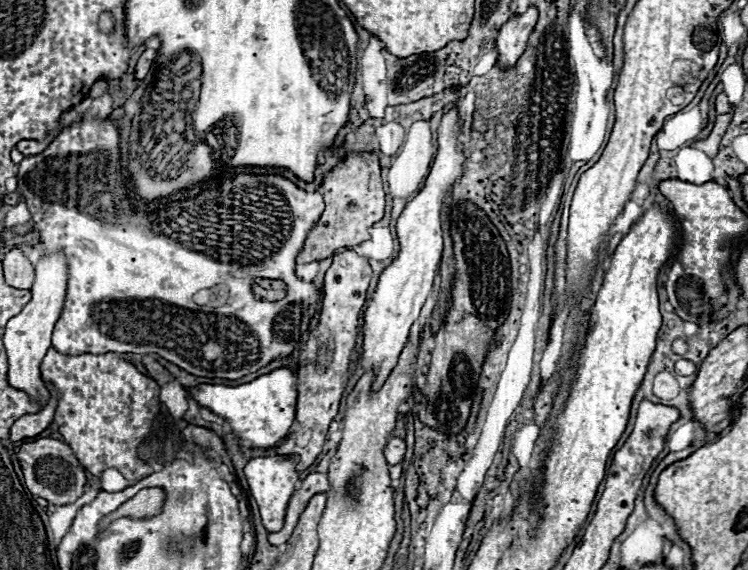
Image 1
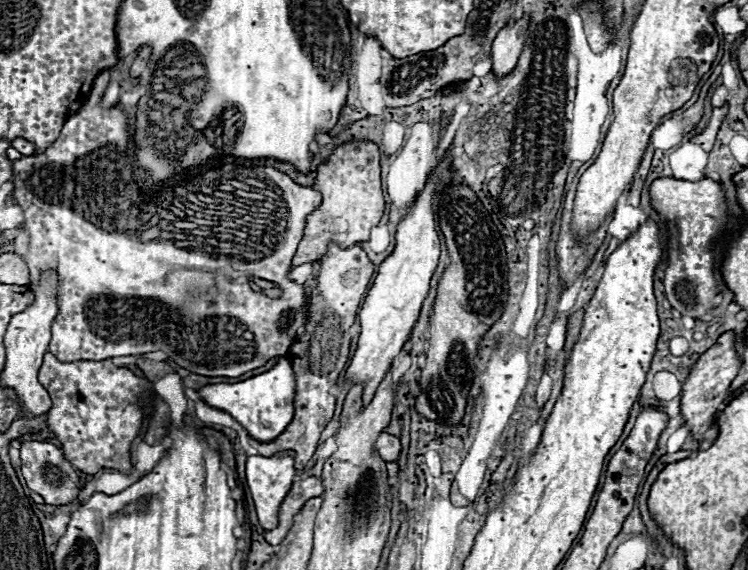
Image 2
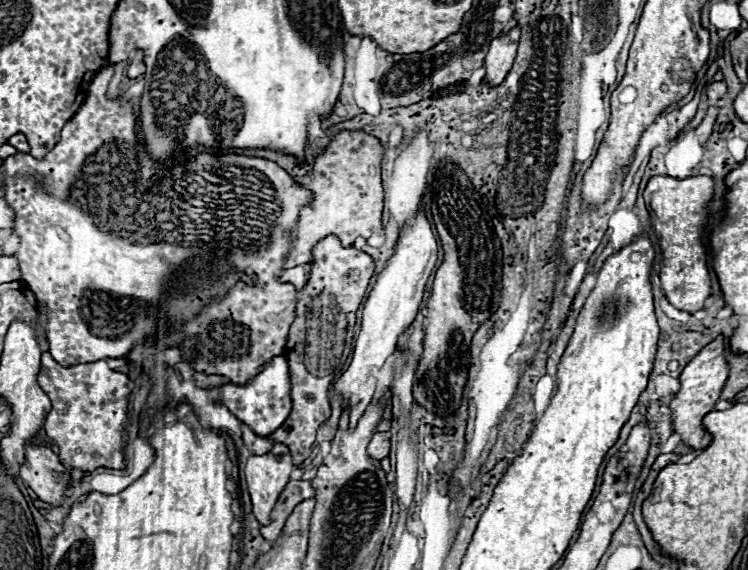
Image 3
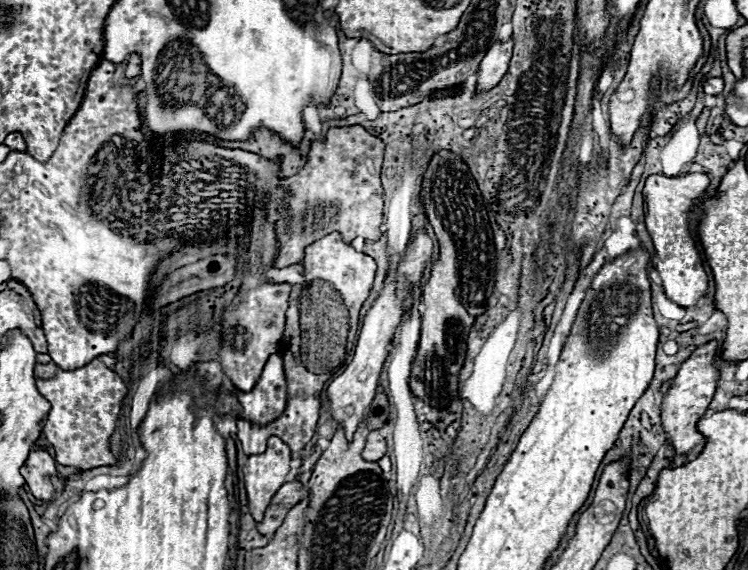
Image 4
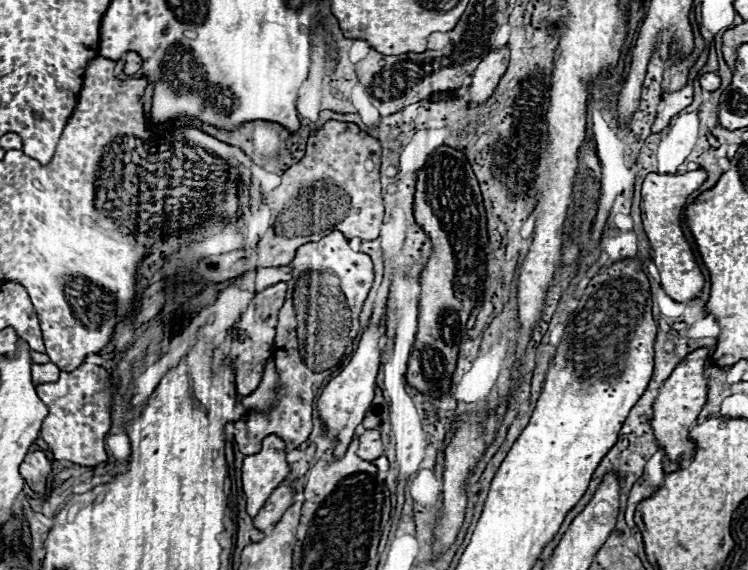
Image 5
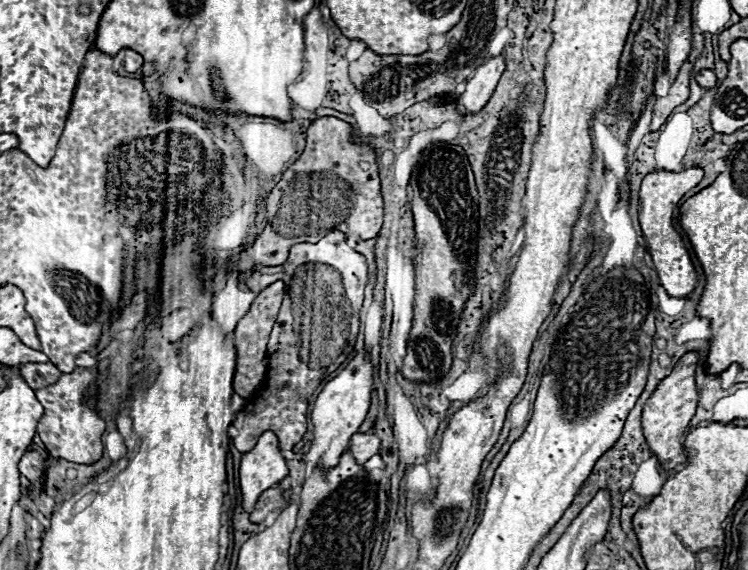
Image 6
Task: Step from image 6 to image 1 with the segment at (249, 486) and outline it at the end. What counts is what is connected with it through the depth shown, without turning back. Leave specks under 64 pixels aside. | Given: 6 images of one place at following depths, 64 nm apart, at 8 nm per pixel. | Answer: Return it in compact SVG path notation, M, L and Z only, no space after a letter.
M268 456L268 458L252 458L246 466L244 466L244 474L246 480L250 484L252 496L258 502L260 514L262 514L262 524L268 532L278 532L284 526L284 516L286 516L286 508L288 502L292 498L292 494L296 492L296 482L298 472L296 472L296 464L292 458L282 458L282 456Z

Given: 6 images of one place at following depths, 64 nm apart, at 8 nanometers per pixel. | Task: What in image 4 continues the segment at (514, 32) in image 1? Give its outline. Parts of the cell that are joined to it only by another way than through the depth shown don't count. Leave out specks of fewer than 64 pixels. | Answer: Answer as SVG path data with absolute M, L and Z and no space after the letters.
M512 38L508 42L494 42L488 48L488 52L478 68L478 74L480 74L478 90L492 90L506 76L510 58L512 58L512 48L514 48Z

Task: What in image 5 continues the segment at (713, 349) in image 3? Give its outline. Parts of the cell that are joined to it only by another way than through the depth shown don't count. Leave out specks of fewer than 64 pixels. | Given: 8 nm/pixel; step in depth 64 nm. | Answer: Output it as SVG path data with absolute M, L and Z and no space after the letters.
M698 348L692 354L688 354L672 372L672 376L664 382L660 388L660 394L654 402L654 416L650 420L654 436L660 444L660 448L666 450L668 458L672 462L680 460L684 452L690 452L696 448L696 442L690 438L690 428L696 426L698 414L702 412L706 398L708 398L708 378L704 374L704 364L710 358L710 348Z

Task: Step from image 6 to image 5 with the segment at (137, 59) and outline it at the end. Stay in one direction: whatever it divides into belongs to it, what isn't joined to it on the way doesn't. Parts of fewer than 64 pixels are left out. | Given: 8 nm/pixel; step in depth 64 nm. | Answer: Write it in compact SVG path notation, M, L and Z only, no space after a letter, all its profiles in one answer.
M128 52L126 54L126 68L124 68L124 72L128 76L134 76L140 70L140 66L142 66L142 58L136 52Z

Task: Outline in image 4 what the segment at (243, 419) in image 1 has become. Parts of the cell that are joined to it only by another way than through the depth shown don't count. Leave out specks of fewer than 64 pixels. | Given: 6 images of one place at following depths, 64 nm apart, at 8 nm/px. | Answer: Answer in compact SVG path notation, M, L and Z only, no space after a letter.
M272 354L250 392L242 392L238 388L232 390L238 398L242 412L238 418L248 420L256 426L268 426L280 418L286 408L286 376L282 366L282 356Z

